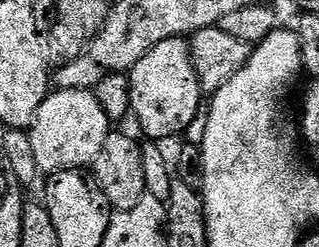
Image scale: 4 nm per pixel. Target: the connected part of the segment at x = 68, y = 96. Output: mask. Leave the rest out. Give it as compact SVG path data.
M58 89L49 92L29 126L29 139L39 172L51 175L65 169L84 169L96 161L112 132L112 122L93 90Z

